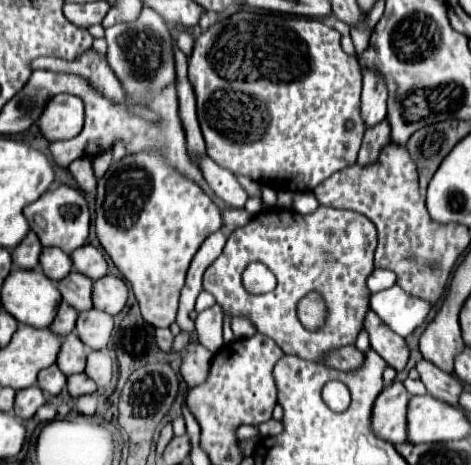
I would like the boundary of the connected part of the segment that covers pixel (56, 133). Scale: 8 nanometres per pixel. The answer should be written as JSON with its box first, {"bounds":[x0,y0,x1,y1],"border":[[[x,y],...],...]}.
{"bounds":[38,94,84,142],"border":[[[58,94],[50,98],[46,110],[38,118],[38,128],[48,142],[74,138],[84,124],[82,100],[70,94]]]}

